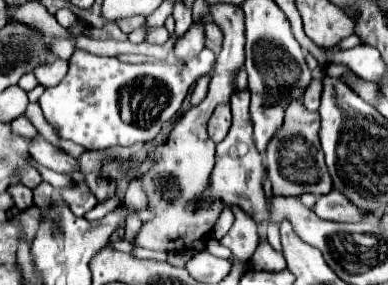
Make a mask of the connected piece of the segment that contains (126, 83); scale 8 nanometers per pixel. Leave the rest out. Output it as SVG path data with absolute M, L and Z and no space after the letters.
M75 49L69 59L69 71L57 87L49 87L39 97L45 119L63 139L83 145L87 151L101 151L113 145L131 147L139 141L151 141L163 123L175 117L189 87L205 73L213 71L215 55L203 49L189 61L165 59L155 63L129 65L115 57L99 57Z

